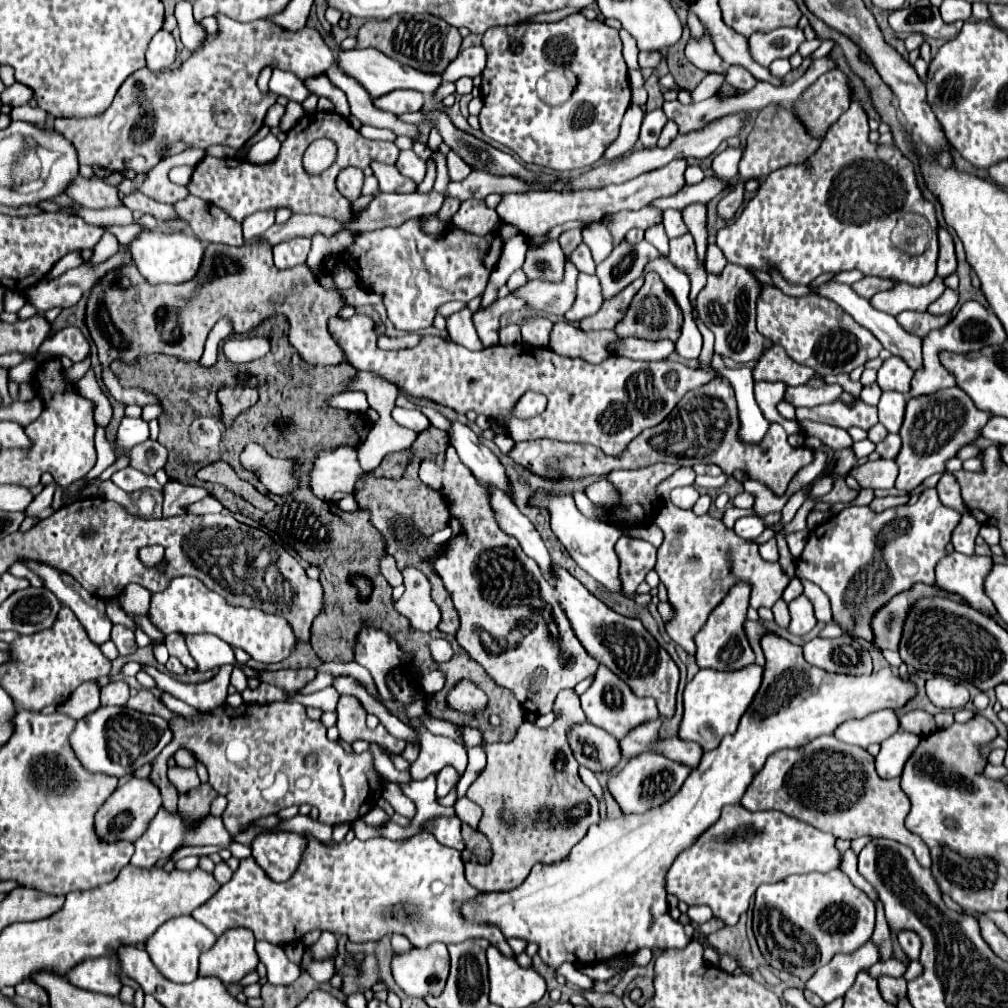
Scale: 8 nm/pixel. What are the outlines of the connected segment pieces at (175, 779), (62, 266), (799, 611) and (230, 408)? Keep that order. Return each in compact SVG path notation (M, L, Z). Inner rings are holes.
M170 767L168 777L172 785L178 789L178 793L188 793L196 785L200 785L200 779L194 769L182 769L182 767Z
M68 253L66 257L62 257L62 259L52 267L52 273L48 273L48 277L46 277L46 279L60 277L60 275L64 275L68 269L74 269L76 265L82 265L82 263L84 263L84 261L82 261L80 253Z
M800 595L790 603L790 615L792 615L792 621L788 625L788 631L792 635L806 635L816 625L814 609L806 595Z
M238 383L238 385L232 385L232 387L222 387L218 391L218 401L222 405L222 423L226 427L232 427L236 415L240 415L252 403L256 403L258 398L257 389L248 387L246 383Z

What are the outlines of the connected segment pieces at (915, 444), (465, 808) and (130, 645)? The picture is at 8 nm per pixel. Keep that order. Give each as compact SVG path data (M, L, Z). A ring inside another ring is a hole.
M958 387L910 399L906 407L904 425L900 429L902 449L896 457L896 463L900 467L896 487L904 491L914 491L930 475L944 473L946 459L954 457L960 447L974 441L980 435L980 427L984 427L988 417L990 415L976 409L972 399Z
M458 799L456 803L454 803L454 811L456 811L456 815L462 819L462 823L466 823L466 825L470 825L472 829L476 829L478 827L478 821L480 821L480 817L482 817L482 809L476 805L476 803L470 803L470 799Z
M114 625L112 627L112 641L118 647L120 655L132 655L138 649L138 645L134 641L134 631L124 627L124 625Z

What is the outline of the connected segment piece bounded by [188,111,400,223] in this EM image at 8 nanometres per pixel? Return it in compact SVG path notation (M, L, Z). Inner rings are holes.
M314 111L306 113L288 133L286 141L282 143L282 149L278 157L264 165L264 167L252 167L246 159L216 159L216 157L204 157L190 175L190 193L204 199L206 203L212 203L220 209L224 209L234 221L242 223L244 217L266 211L272 207L290 207L294 213L320 213L330 215L340 221L352 219L350 201L338 193L336 189L336 177L346 167L358 167L364 169L372 159L376 161L396 161L400 149L390 141L372 141L362 137L348 119L340 117L338 113L324 113ZM316 139L330 139L336 143L336 159L334 163L320 175L310 175L302 167L302 155L308 149L308 145Z

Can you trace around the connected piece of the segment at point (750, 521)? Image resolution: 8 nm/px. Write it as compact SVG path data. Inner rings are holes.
M742 517L736 521L734 531L742 539L756 539L764 531L762 517Z

